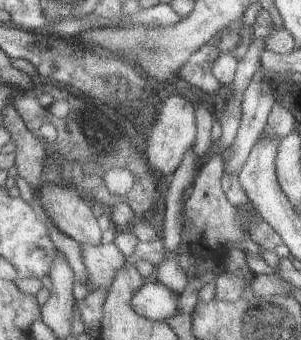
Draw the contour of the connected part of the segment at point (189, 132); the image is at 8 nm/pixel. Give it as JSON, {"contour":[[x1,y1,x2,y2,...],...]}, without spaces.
{"contour":[[171,95,164,101,164,109,160,113,160,119,155,121,155,124,152,124,146,144,145,156,160,176,169,176,182,166,183,159,194,148,197,139,198,123,195,104,189,102,185,96]]}

